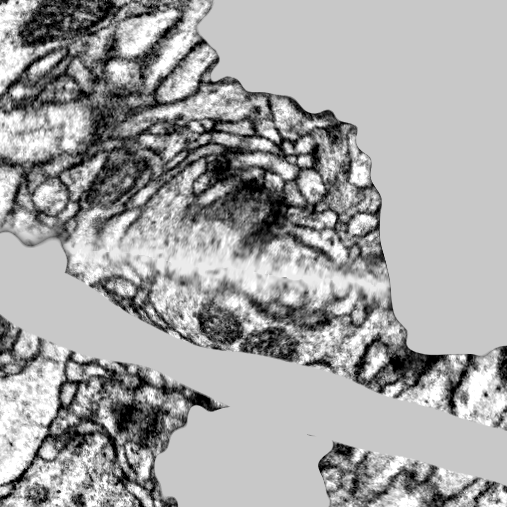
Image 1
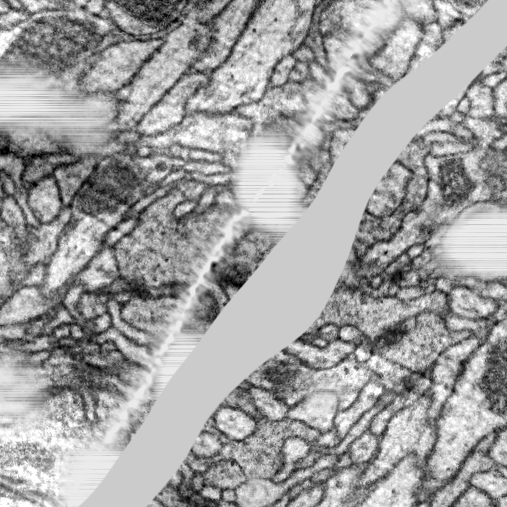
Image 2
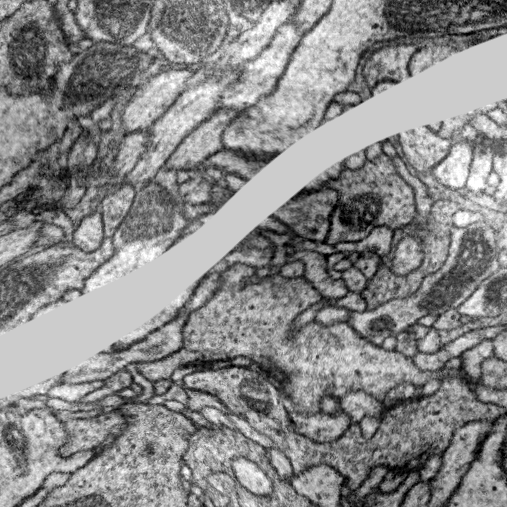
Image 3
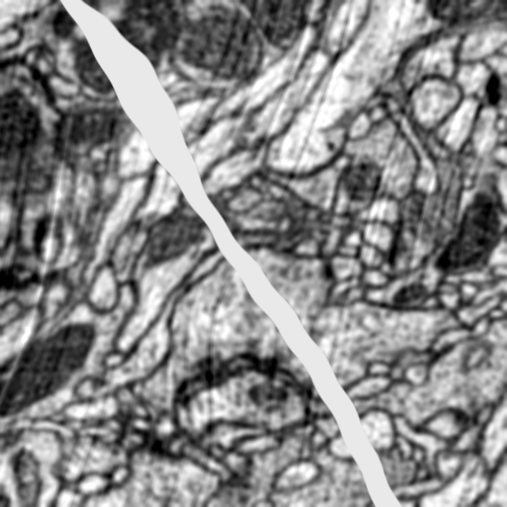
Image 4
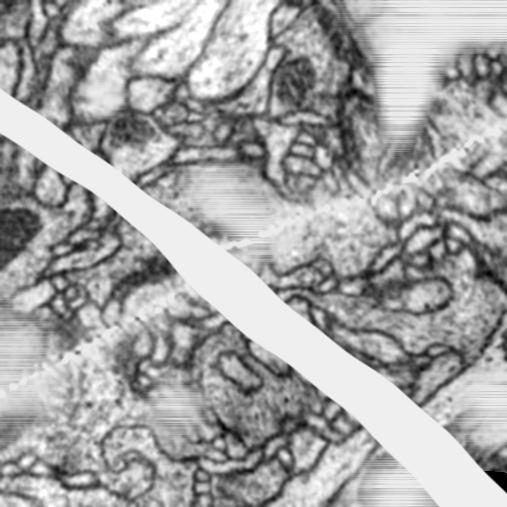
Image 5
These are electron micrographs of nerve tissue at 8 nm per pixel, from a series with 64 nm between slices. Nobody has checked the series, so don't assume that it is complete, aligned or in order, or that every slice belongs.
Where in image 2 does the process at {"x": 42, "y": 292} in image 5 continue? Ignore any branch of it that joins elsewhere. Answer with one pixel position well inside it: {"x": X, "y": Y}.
{"x": 6, "y": 332}

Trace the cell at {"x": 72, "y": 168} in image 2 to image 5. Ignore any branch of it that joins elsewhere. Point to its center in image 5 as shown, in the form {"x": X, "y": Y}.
{"x": 88, "y": 139}

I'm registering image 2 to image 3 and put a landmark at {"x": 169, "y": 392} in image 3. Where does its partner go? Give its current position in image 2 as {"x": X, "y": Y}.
{"x": 104, "y": 334}

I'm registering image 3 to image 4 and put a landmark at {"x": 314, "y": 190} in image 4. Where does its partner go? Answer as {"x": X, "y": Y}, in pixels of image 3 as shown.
{"x": 305, "y": 221}

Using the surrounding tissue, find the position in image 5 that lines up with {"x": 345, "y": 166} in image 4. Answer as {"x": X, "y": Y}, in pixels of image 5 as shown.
{"x": 275, "y": 63}

